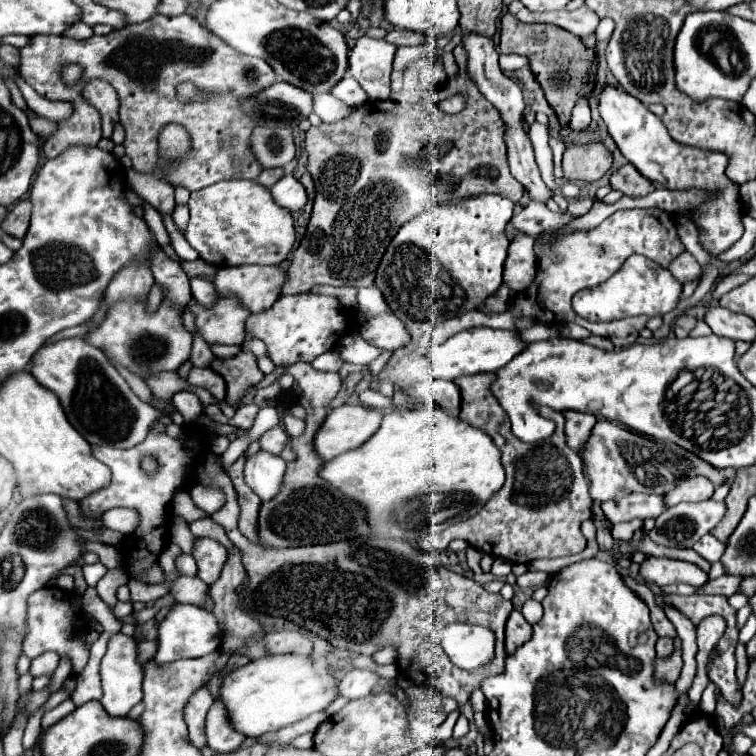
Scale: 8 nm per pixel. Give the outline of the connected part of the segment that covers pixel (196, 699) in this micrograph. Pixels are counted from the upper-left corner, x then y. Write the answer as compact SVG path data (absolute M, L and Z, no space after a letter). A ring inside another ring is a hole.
M200 688L194 692L194 696L190 698L190 702L186 704L184 710L184 718L190 730L190 742L196 748L204 748L206 746L206 734L204 734L204 722L206 722L206 714L210 710L210 706L214 704L214 698L210 696L210 692L206 688Z

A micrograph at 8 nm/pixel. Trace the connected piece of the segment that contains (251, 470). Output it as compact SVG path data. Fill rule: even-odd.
M258 450L254 456L246 460L246 466L244 466L246 484L262 500L272 498L280 490L284 470L286 470L286 462L280 456L268 454L266 450Z

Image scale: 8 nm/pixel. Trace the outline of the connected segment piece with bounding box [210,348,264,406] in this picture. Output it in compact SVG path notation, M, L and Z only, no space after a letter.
M244 348L236 358L228 358L228 360L216 358L210 364L210 368L214 368L226 380L228 386L226 404L230 406L242 404L246 392L264 378L264 374L258 370L256 358L248 348Z

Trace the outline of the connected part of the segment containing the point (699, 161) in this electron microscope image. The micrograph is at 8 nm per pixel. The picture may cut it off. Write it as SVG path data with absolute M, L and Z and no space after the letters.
M606 88L602 92L600 116L606 122L608 132L614 138L620 152L624 154L624 158L630 164L634 164L644 178L666 190L696 188L706 190L710 194L710 198L704 204L690 210L690 218L698 230L698 240L710 256L726 252L730 246L734 246L734 242L740 240L740 236L744 234L742 216L746 214L746 206L740 194L740 186L724 174L730 162L728 154L678 144L664 130L664 124L658 116L654 116L640 100L616 88Z

